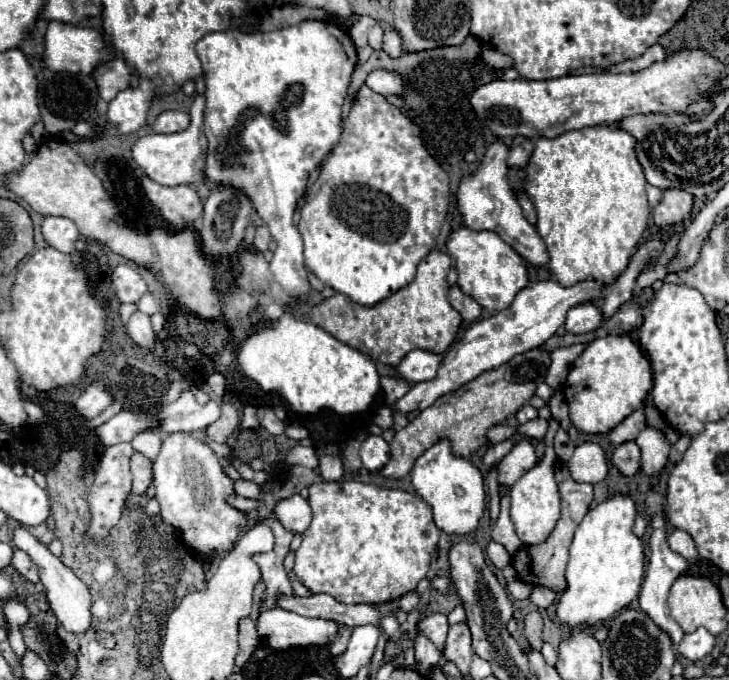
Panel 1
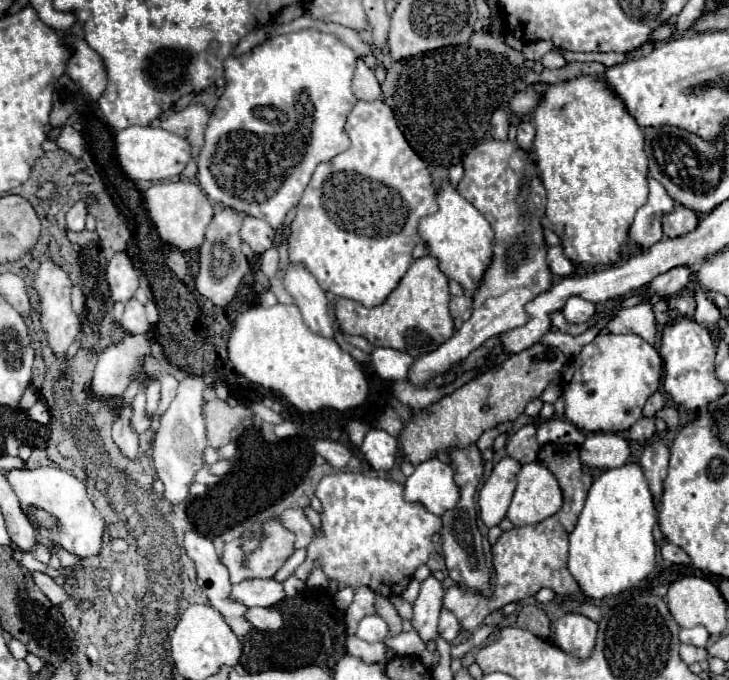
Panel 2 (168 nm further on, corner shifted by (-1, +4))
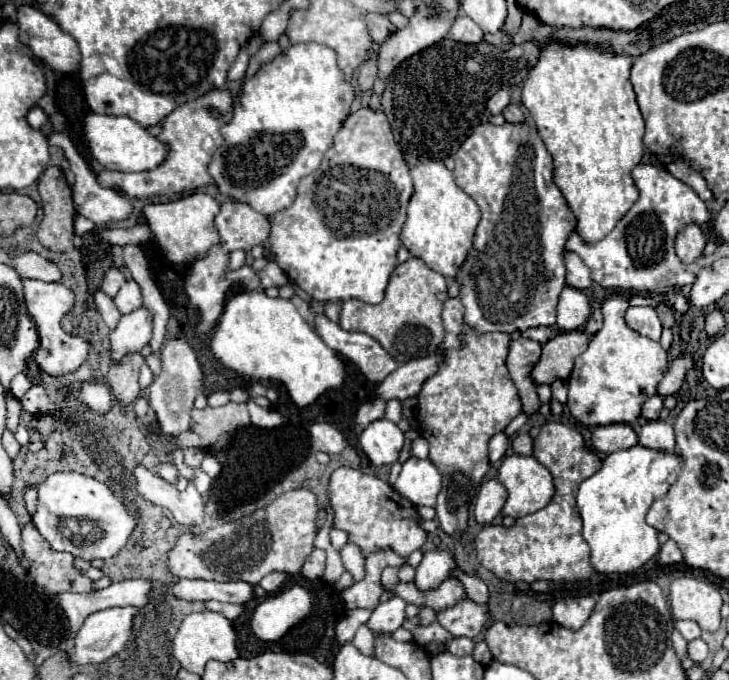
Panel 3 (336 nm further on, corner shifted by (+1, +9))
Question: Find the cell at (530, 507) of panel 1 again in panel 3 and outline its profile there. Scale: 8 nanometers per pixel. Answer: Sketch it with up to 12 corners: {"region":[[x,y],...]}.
{"region":[[506,456],[502,516],[522,518],[554,496],[552,474],[532,456]]}

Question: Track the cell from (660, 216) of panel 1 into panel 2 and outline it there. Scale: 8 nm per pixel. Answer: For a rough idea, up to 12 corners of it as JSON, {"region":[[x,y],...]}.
{"region":[[684,205],[662,217],[664,235],[676,239],[698,225]]}

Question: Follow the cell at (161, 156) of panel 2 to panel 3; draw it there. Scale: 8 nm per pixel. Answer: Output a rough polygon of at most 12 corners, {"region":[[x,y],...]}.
{"region":[[88,114],[84,136],[108,170],[146,172],[168,144],[128,116]]}

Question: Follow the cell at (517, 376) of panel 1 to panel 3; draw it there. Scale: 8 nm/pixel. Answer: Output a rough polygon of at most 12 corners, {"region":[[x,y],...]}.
{"region":[[562,332],[544,344],[532,382],[566,380],[590,336]]}

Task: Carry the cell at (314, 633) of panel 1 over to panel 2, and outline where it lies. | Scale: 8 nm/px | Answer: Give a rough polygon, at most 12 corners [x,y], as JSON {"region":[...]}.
{"region":[[252,607],[244,615],[260,631],[284,625],[276,609]]}

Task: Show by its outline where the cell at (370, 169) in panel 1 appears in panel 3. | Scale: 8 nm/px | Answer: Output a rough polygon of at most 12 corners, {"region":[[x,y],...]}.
{"region":[[384,110],[346,118],[270,250],[324,302],[382,302],[414,184]]}

